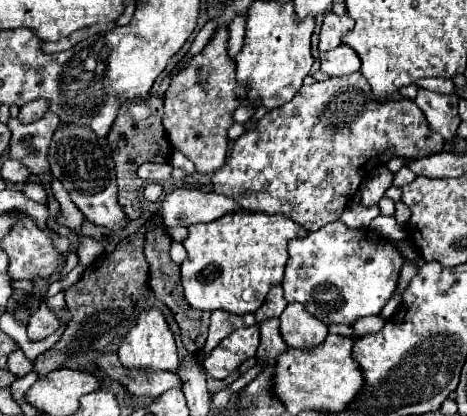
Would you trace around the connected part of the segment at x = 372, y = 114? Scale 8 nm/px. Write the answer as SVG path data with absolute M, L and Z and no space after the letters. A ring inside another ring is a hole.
M356 71L346 77L332 77L322 83L304 85L290 103L264 115L256 129L246 131L236 139L230 159L226 159L224 167L214 173L212 185L216 193L234 199L242 209L286 215L308 231L318 231L326 223L340 219L348 201L360 189L362 181L366 181L370 169L388 163L390 157L428 157L440 153L442 147L442 135L428 127L424 113L414 101L368 99L368 83L360 71Z

